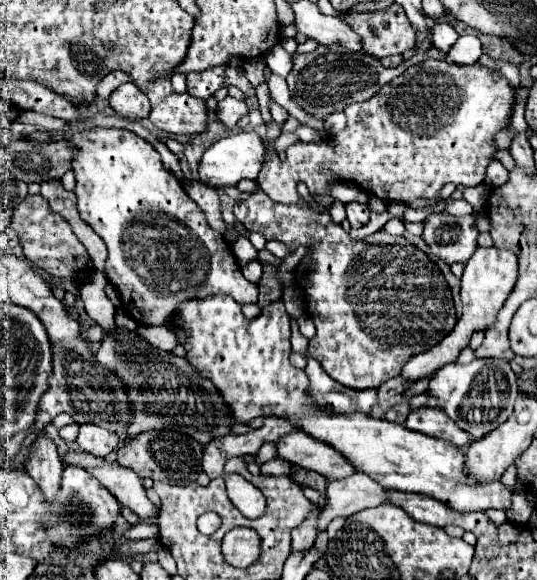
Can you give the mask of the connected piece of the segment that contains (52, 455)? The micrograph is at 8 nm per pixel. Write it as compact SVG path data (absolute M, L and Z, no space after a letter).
M38 433L30 449L30 457L24 461L24 469L40 485L44 497L52 501L60 489L60 475L64 467L56 453L54 441L46 433Z

